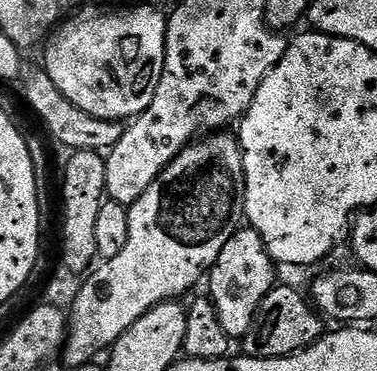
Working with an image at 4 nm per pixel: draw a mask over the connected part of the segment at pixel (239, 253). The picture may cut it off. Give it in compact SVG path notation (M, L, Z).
M240 227L235 231L232 239L224 243L224 251L220 251L216 263L210 268L209 281L208 296L216 307L220 327L224 327L231 339L246 337L258 304L274 290L276 284L276 266L256 230Z

